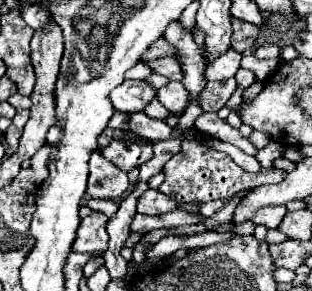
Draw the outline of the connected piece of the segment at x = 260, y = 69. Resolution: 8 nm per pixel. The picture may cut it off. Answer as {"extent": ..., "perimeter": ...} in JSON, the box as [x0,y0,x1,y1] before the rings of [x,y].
{"extent":[241,55,279,82],"perimeter":[[[247,55],[241,60],[241,67],[251,70],[260,82],[266,82],[267,79],[269,80],[270,76],[277,71],[279,66],[279,58],[259,60],[253,55]]]}

